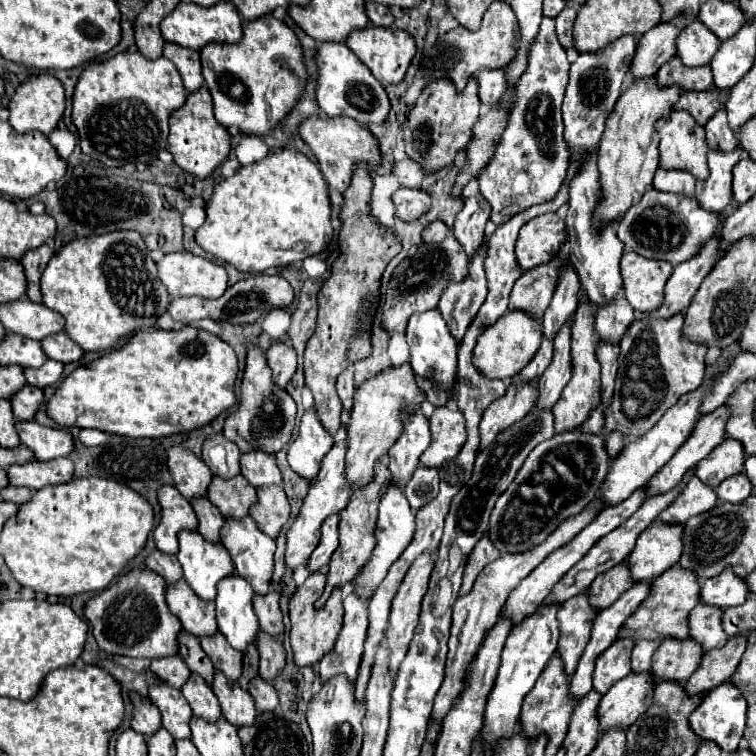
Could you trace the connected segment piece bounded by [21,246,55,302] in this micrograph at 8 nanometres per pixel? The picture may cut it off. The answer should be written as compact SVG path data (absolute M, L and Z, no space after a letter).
M39 246L37 250L29 250L23 258L21 264L25 268L27 276L27 296L31 302L41 302L41 270L45 270L49 258L53 258L55 250L49 246Z

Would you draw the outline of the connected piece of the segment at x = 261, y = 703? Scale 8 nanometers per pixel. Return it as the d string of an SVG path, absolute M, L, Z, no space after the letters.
M255 678L249 684L249 694L253 696L259 712L273 712L279 704L279 696L277 696L275 688L271 686L271 682L265 682L261 678Z

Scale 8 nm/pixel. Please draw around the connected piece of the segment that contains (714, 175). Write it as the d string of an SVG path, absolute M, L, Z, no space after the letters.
M739 148L735 152L709 152L709 178L697 182L695 198L701 208L711 212L721 212L733 198L731 190L731 170L739 162Z

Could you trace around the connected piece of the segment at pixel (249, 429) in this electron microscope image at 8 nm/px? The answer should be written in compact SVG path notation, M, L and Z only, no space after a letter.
M249 346L239 408L225 420L223 436L235 442L243 454L253 450L265 450L267 454L277 454L277 450L281 450L291 440L291 430L295 428L295 412L297 408L293 398L285 390L277 388L277 384L273 384L271 370L267 366L261 348Z

